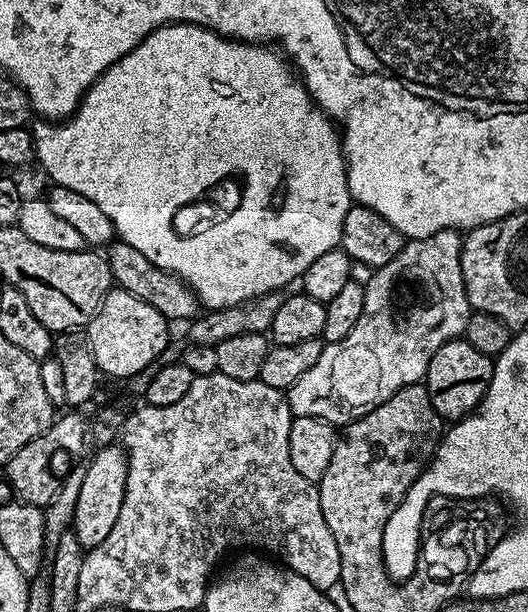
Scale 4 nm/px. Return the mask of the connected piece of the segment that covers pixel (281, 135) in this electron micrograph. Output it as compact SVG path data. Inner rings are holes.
M170 23L167 27L157 27L148 33L120 61L116 61L101 77L94 82L85 95L74 114L67 123L62 121L38 121L32 127L34 136L34 154L36 163L46 170L51 184L67 187L70 191L88 197L88 201L96 201L108 218L112 220L117 238L121 242L132 245L132 249L140 249L152 265L168 271L170 259L174 251L182 251L186 246L182 239L174 239L174 231L170 231L170 215L178 203L186 203L190 195L198 195L206 183L214 183L217 175L227 173L241 173L246 175L246 203L242 203L242 211L226 223L226 227L214 227L214 231L206 231L206 239L214 237L214 253L204 261L206 267L202 271L188 271L194 284L191 285L194 294L198 296L199 304L203 308L215 311L228 305L243 303L270 291L282 291L290 282L301 280L302 274L316 261L316 257L335 250L342 242L344 217L348 217L352 200L348 181L346 180L346 160L342 154L342 136L330 116L322 112L314 98L306 92L301 78L296 74L293 66L288 62L281 50L261 43L244 43L236 39L228 39L224 35L217 35L206 27L198 27L194 23Z

